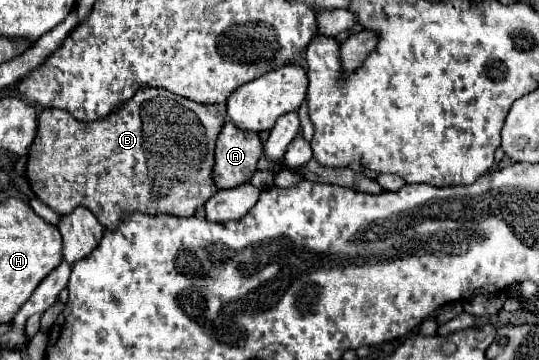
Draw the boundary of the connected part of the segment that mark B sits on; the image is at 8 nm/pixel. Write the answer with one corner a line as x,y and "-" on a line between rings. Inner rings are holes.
145,87
139,89
121,109
109,113
107,117
101,117
97,121
85,123
75,119
73,115
61,111
61,109
45,109
39,117
39,129
35,135
35,141
29,149
29,161
27,161
27,181
31,185
31,191
37,195
39,201
43,201
45,205
49,205
51,209
55,209
59,215
67,215
71,213
75,207
83,205
87,209
91,209
97,219
101,221
101,225
105,229
117,229
117,223
121,221
121,217
125,217
127,213
149,213
149,215
159,215
159,213
169,213
169,215
181,215
181,217
191,217
195,213
199,213
205,205
205,201
217,193
217,187
213,185
213,151
215,151
215,141
217,141
217,133
221,131
225,123
225,103
221,105
201,105
195,101
189,101
185,97
179,97
175,93
169,93
165,89
153,89
153,87

